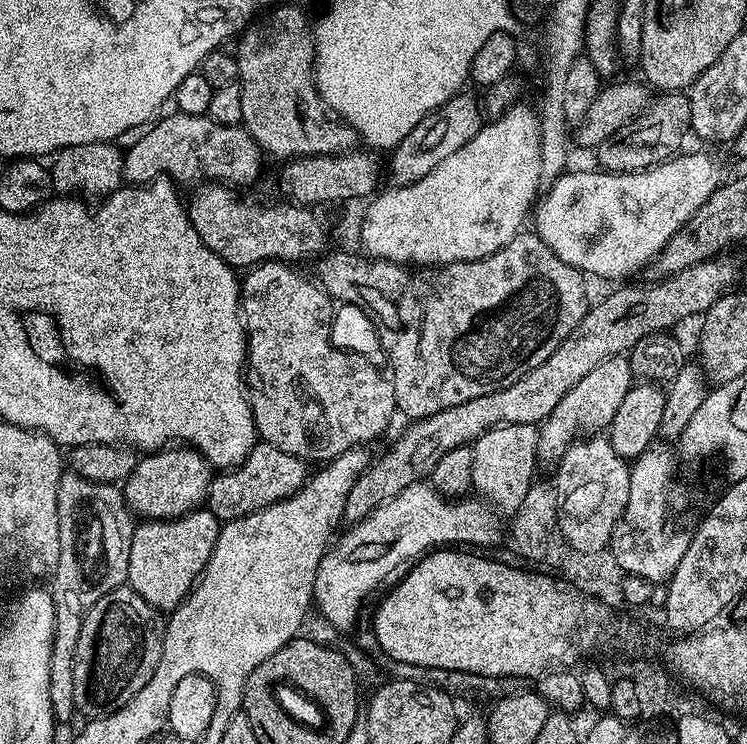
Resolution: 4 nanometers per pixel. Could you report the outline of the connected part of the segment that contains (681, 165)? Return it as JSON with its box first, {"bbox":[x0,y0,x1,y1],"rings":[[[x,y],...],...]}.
{"bbox":[534,152,725,282],"rings":[[[692,152],[689,156],[677,154],[670,160],[663,160],[655,168],[645,168],[643,172],[573,172],[568,170],[558,177],[551,189],[539,197],[534,208],[536,235],[562,258],[570,267],[589,277],[601,276],[604,280],[624,282],[627,276],[635,274],[639,268],[647,269],[660,251],[674,238],[674,234],[693,216],[710,194],[725,183],[724,168],[716,160],[711,160],[704,152]]]}

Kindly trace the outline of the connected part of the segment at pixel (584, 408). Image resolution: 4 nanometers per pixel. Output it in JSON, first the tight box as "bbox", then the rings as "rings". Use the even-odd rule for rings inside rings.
{"bbox":[538,355,634,462],"rings":[[[627,355],[606,358],[606,362],[598,362],[558,406],[554,406],[552,414],[539,425],[538,457],[541,461],[558,462],[572,444],[575,444],[581,434],[596,434],[607,429],[618,411],[619,404],[624,401],[626,394],[632,389],[634,377],[630,370]]]}

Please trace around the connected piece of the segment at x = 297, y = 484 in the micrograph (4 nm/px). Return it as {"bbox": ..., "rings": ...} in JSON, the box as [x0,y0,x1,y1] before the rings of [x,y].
{"bbox":[206,442,310,522],"rings":[[[257,442],[239,467],[213,475],[206,501],[207,511],[213,512],[221,522],[237,520],[290,498],[302,487],[309,475],[310,468],[305,461],[269,444]]]}

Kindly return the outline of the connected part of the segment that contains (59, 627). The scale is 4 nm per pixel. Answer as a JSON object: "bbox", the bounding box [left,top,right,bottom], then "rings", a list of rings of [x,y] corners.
{"bbox":[50,471,134,722],"rings":[[[65,471],[58,482],[58,562],[50,577],[54,602],[54,642],[50,654],[50,702],[57,721],[64,722],[76,712],[74,702],[74,650],[78,650],[78,634],[82,634],[84,616],[110,590],[125,587],[130,566],[130,542],[134,516],[124,500],[124,493],[115,484],[90,482],[77,472]]]}

